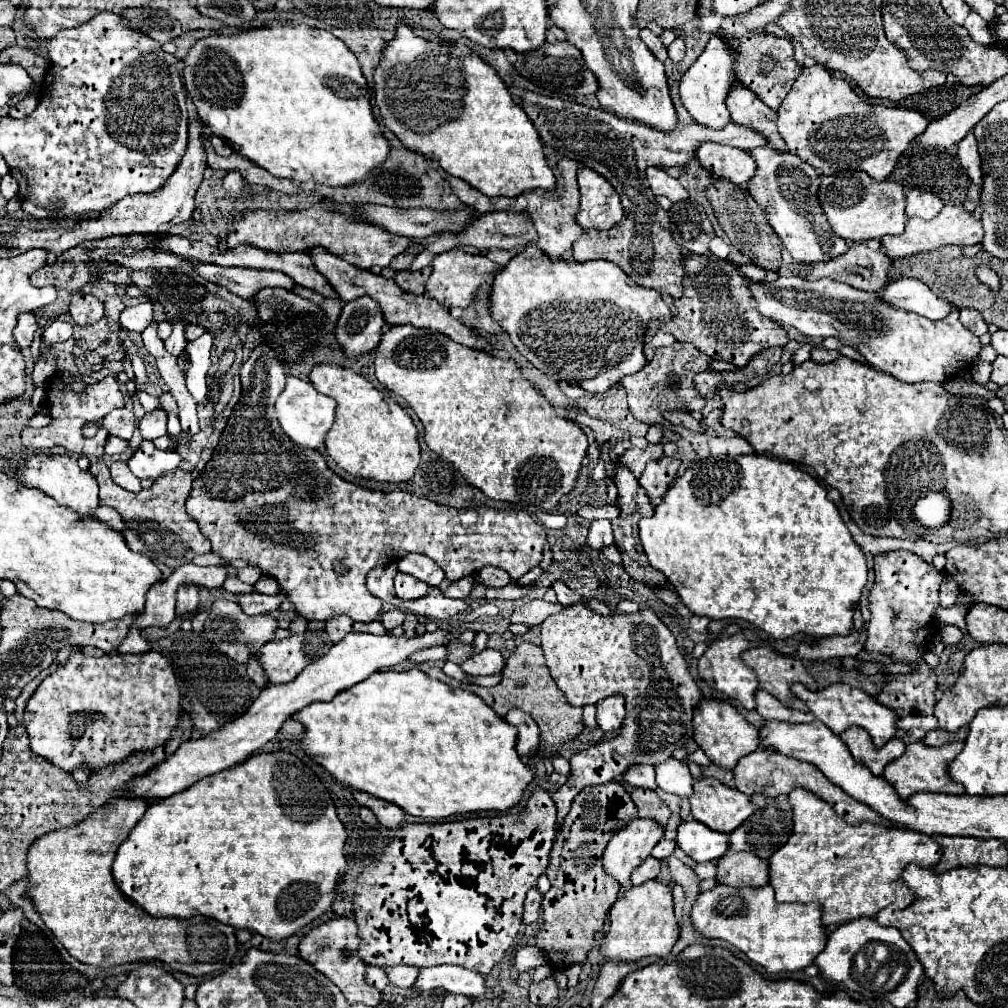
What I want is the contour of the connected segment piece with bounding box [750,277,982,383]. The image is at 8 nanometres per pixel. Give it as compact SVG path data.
M778 277L774 283L750 283L750 291L758 303L758 311L764 317L778 321L782 325L790 325L808 337L822 337L822 339L836 337L842 345L854 347L858 353L862 353L868 365L896 377L902 383L920 383L920 381L944 383L956 377L958 373L970 371L974 359L982 349L980 339L958 321L958 309L954 309L946 319L930 321L920 315L906 313L902 309L894 309L886 305L874 291L860 291L836 279L808 281L800 277Z

